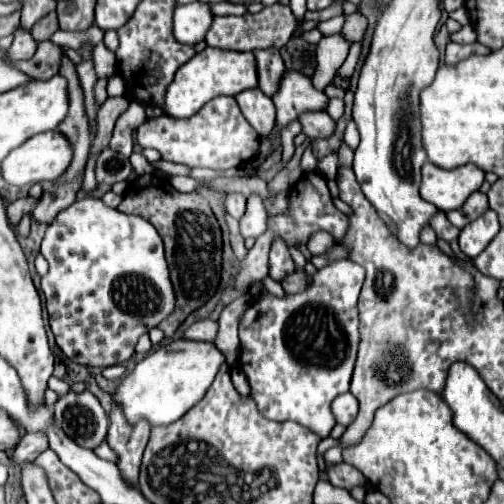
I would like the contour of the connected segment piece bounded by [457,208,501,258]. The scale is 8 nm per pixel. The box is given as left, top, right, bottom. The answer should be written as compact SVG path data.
M489 208L483 216L469 222L461 230L461 234L457 238L461 252L469 258L477 258L485 250L485 246L497 236L499 228L501 226L499 226L499 220L497 220L497 212Z

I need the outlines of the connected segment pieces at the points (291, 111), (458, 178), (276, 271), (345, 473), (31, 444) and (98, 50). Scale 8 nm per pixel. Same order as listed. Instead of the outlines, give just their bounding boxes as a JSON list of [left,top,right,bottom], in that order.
[[273,72,329,130],[421,162,485,210],[269,240,295,282],[325,462,367,490],[13,432,49,466],[93,42,117,78]]

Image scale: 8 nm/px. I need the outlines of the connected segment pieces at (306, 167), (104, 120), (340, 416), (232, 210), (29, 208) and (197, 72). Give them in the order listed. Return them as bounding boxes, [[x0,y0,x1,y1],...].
[[300,146,318,174],[89,96,129,156],[331,392,359,426],[225,192,245,220],[7,196,39,224],[165,46,257,118]]

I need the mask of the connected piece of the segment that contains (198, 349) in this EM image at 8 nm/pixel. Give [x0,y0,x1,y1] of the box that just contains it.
[113,338,225,426]

